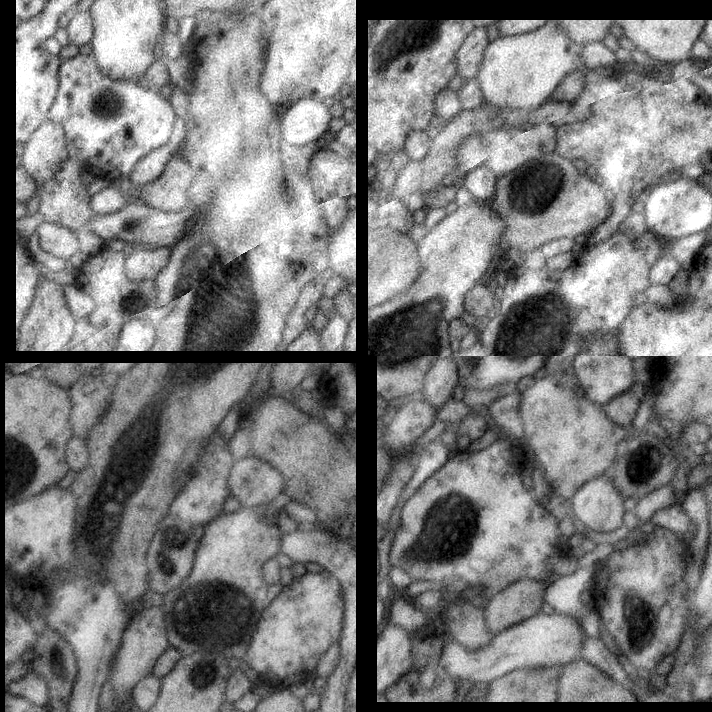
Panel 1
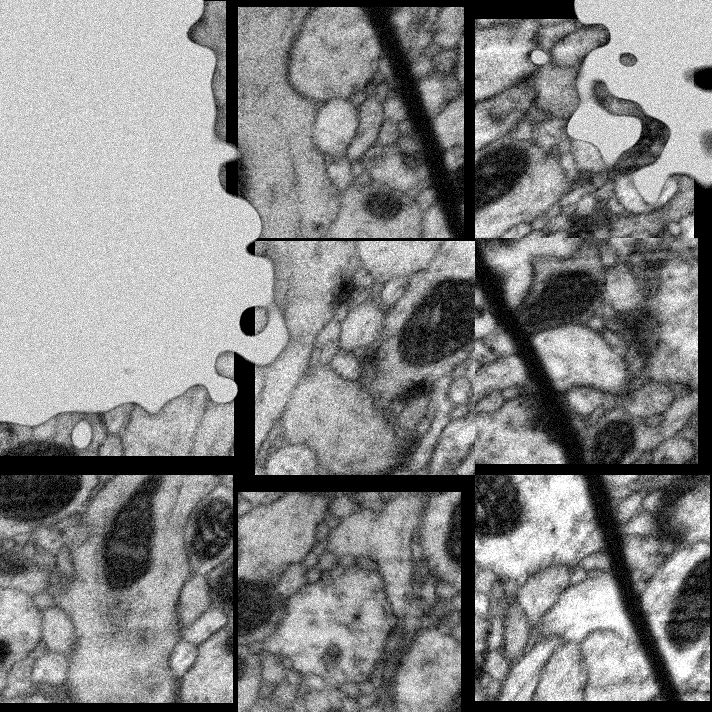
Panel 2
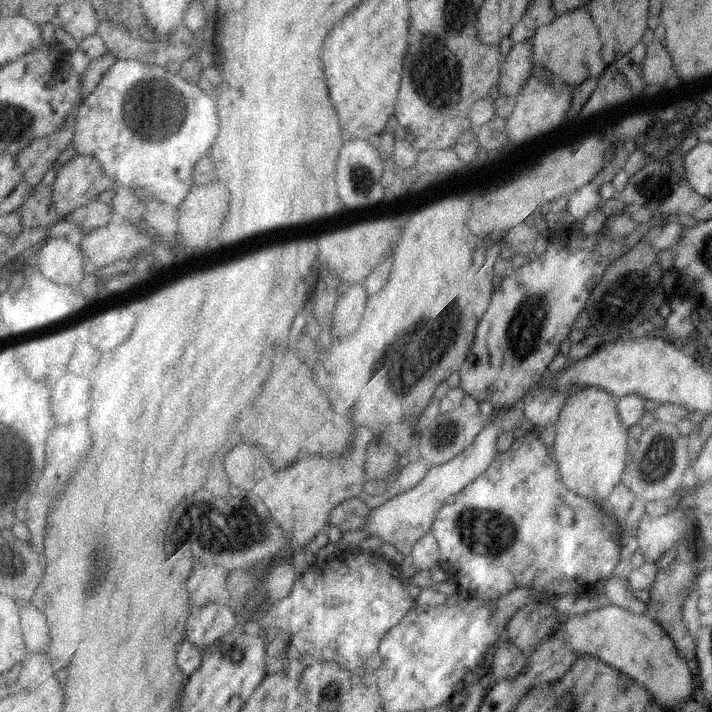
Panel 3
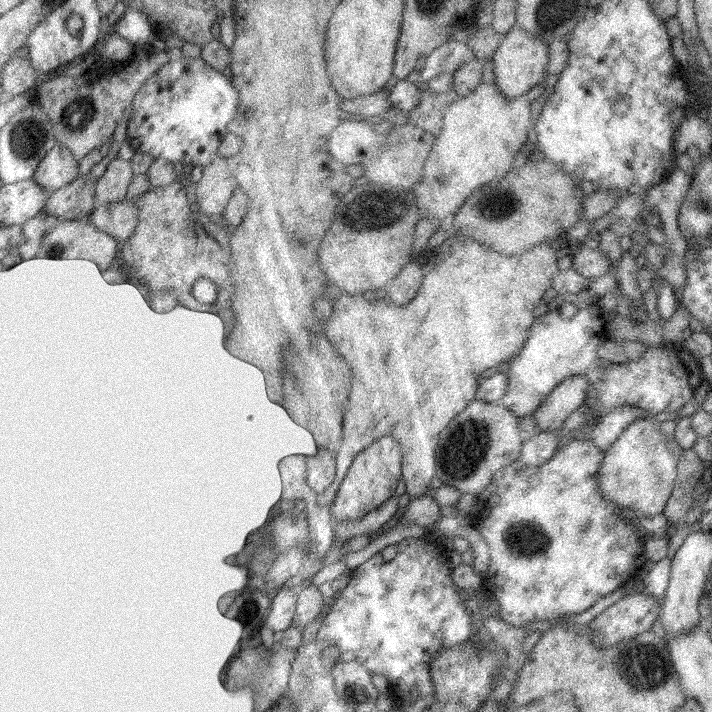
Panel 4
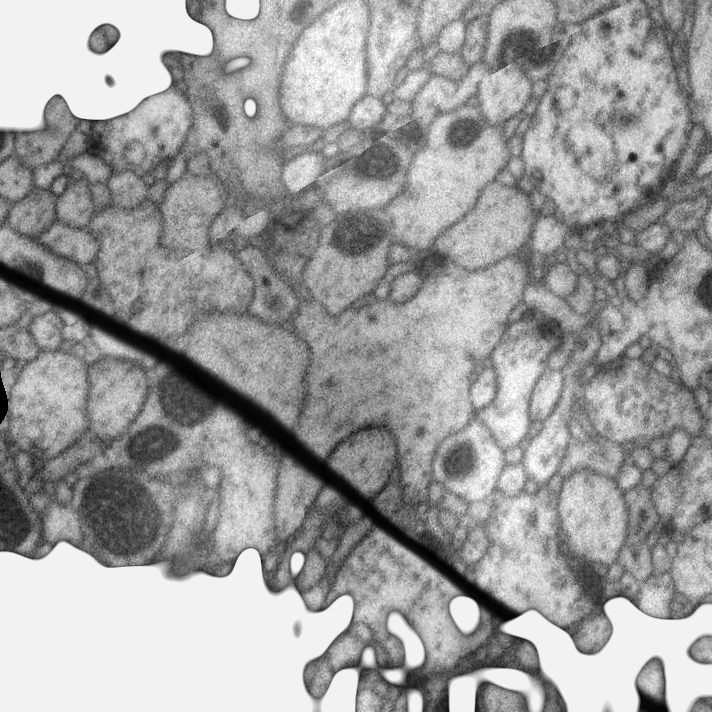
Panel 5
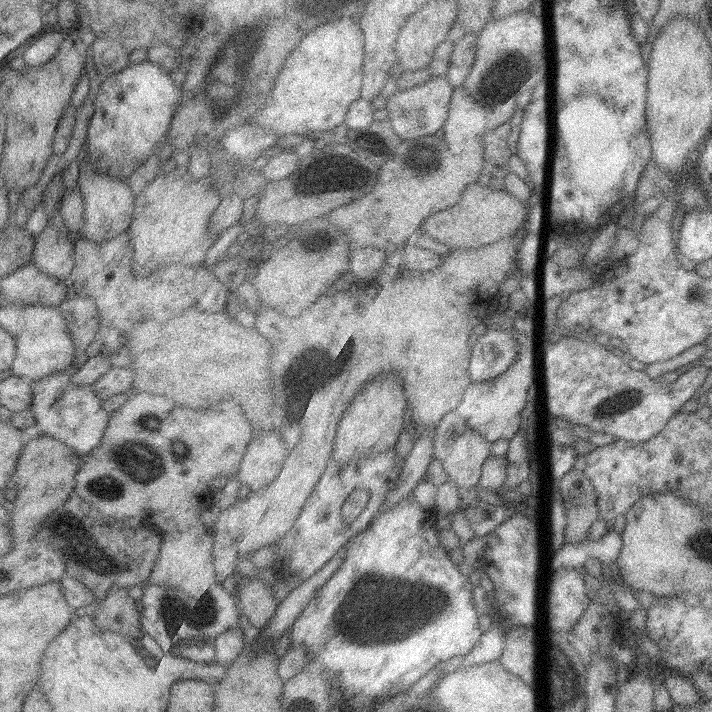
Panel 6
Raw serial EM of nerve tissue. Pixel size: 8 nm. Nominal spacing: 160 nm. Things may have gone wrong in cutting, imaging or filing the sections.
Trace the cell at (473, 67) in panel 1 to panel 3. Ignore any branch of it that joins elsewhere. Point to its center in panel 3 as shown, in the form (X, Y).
(517, 64)

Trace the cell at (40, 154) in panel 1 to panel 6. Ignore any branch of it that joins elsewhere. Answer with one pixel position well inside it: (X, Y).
(55, 251)

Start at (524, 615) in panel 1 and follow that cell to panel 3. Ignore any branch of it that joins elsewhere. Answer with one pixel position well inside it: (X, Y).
(529, 626)

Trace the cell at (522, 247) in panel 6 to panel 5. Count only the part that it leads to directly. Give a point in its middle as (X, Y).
(547, 236)

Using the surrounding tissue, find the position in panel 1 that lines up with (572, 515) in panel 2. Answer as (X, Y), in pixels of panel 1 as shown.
(528, 551)

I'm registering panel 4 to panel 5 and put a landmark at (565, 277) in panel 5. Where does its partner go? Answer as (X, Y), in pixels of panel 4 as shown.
(592, 263)

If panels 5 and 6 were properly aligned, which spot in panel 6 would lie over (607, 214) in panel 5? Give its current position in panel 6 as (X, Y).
(579, 212)

